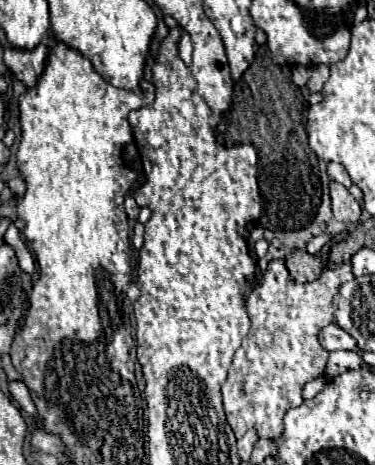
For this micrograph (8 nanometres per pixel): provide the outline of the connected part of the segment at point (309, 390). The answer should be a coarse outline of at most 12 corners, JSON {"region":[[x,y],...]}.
{"region":[[323,377],[303,387],[303,397],[315,397],[325,385]]}

